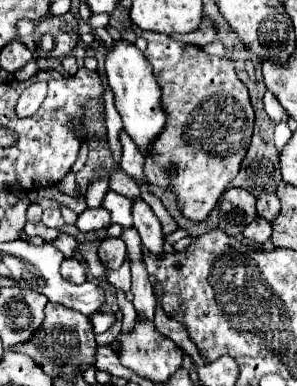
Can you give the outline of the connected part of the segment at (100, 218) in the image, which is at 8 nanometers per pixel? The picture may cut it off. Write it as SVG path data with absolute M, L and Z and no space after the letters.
M98 207L98 209L88 209L82 215L78 215L76 229L80 233L90 233L100 227L106 227L108 223L110 223L110 213L104 207Z

